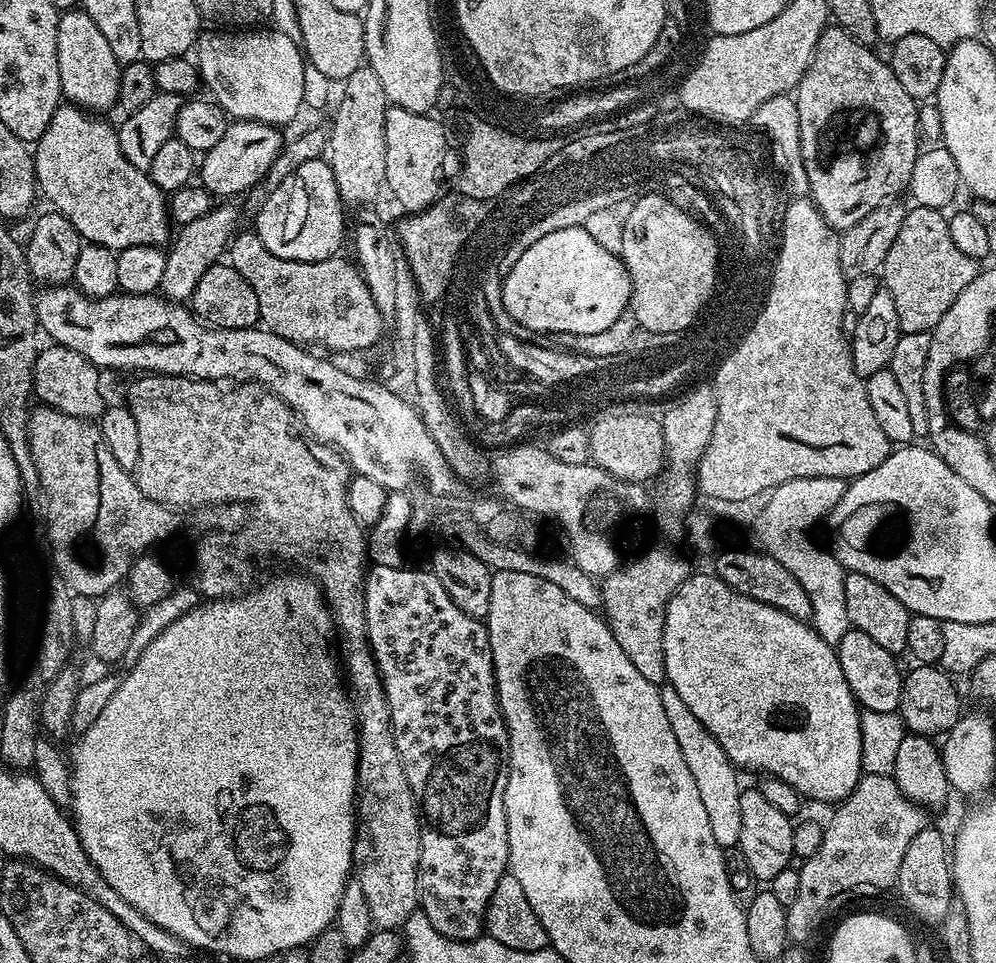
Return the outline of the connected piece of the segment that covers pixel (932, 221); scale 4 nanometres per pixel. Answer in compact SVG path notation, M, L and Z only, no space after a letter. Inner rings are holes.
M917 205L911 207L904 215L902 230L890 246L880 271L883 285L894 298L901 333L935 329L954 299L979 271L978 262L963 254L951 241L947 215L943 211Z

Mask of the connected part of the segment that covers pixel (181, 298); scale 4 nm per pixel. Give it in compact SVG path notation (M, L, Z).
M220 202L212 207L206 214L202 214L198 218L194 218L194 222L183 225L179 229L180 233L175 233L174 239L171 241L170 247L166 252L166 270L162 274L162 282L159 286L159 291L162 293L165 300L169 302L188 302L191 301L192 295L195 292L195 287L206 274L206 270L210 270L217 262L225 255L226 249L237 231L236 212L238 216L238 208L232 202Z

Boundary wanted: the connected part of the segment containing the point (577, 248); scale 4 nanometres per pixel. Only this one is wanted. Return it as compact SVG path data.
M564 228L555 230L554 233L546 234L546 238L539 238L534 242L534 246L520 254L518 262L514 263L508 276L505 276L502 287L503 311L508 311L518 323L524 328L529 328L532 332L552 332L559 334L561 332L569 332L572 335L601 335L608 327L614 325L614 322L619 320L623 310L628 305L628 300L631 298L632 280L628 276L628 268L624 265L623 259L617 253L606 250L605 246L600 246L586 232L584 228Z

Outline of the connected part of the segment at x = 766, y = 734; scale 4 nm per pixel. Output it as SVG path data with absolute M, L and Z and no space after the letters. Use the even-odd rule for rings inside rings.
M711 571L689 575L686 582L672 595L666 606L664 619L664 657L666 658L666 680L690 706L694 718L714 734L718 746L726 750L737 769L749 768L755 774L777 776L782 782L790 782L794 790L798 790L801 797L812 800L825 800L829 806L845 800L854 790L862 775L862 730L860 729L860 713L862 711L856 703L856 695L850 690L846 682L846 674L842 674L842 666L838 662L838 654L833 645L826 643L811 623L794 618L774 606L766 606L754 598L744 596L741 592L734 591L722 578L718 578Z

